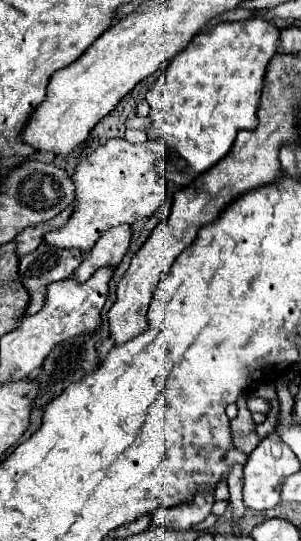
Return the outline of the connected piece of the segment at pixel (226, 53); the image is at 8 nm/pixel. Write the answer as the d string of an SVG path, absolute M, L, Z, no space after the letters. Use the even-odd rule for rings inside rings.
M258 18L242 22L220 22L208 32L200 32L190 42L190 46L168 64L164 76L160 76L160 80L146 92L152 120L148 136L158 136L158 142L182 156L188 162L186 174L198 176L212 168L228 154L238 130L252 130L258 124L256 110L262 92L262 78L270 58L278 50L278 44L280 30L272 22Z

